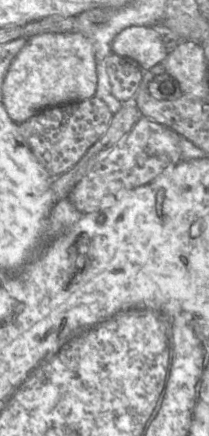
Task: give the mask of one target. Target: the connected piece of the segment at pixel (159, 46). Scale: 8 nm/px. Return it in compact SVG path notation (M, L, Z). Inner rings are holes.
M130 26L118 33L111 44L112 53L135 61L144 71L163 62L169 53L157 26Z

